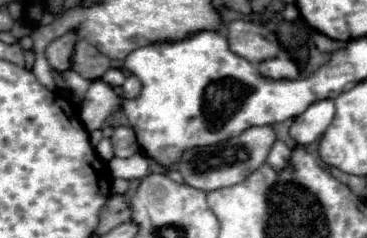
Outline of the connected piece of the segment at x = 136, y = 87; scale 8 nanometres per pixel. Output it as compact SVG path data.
M131 74L131 76L125 80L125 84L123 84L123 96L125 96L127 100L131 100L131 98L137 98L139 92L141 92L141 80Z

